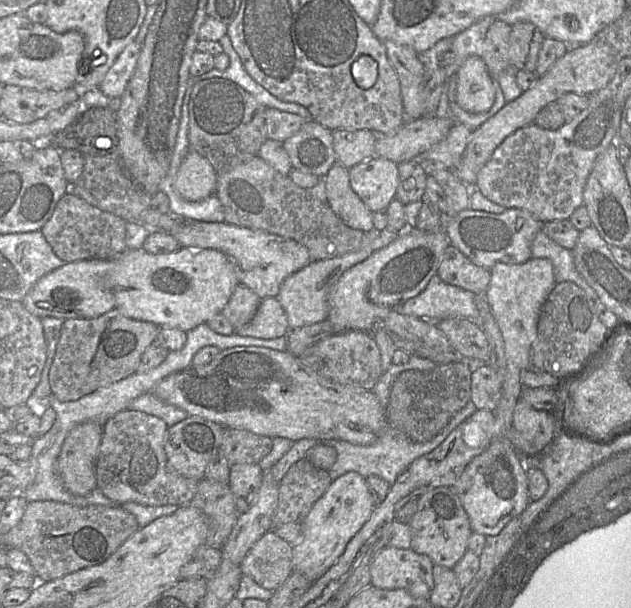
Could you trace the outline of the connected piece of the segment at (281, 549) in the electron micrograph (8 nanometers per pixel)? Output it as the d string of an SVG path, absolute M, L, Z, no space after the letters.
M274 530L267 531L243 558L240 565L242 576L250 577L264 589L275 591L293 572L292 556L293 546L278 537Z

